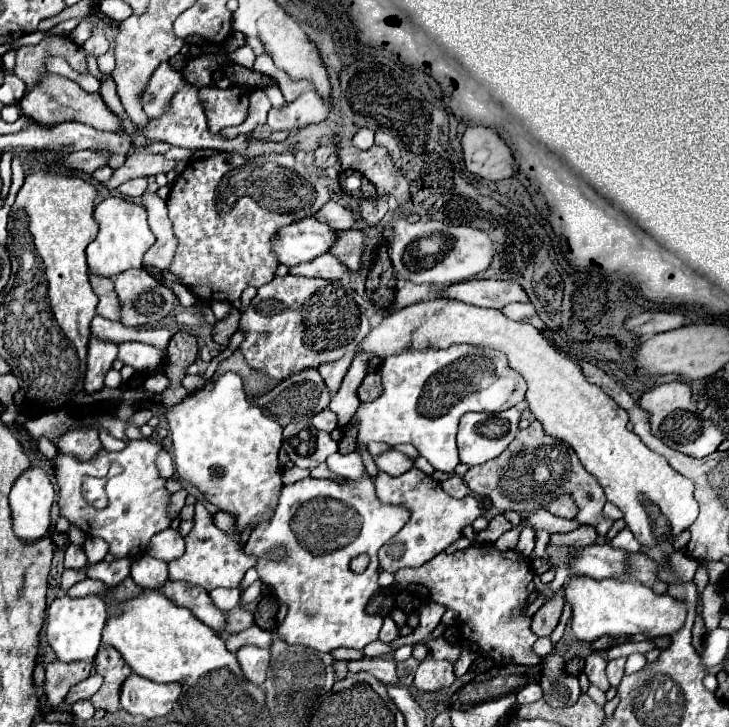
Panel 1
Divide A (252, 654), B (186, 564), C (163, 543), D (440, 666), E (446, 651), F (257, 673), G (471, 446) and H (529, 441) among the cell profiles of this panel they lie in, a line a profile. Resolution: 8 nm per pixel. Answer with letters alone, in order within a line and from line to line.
A F
B
C
D
E
G
H

